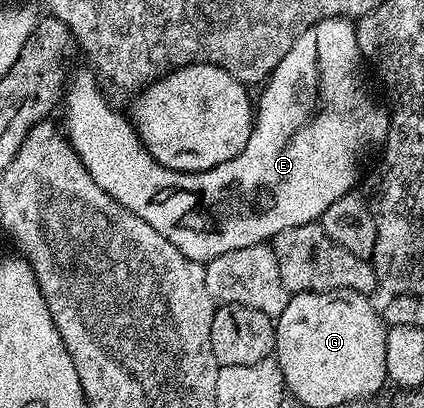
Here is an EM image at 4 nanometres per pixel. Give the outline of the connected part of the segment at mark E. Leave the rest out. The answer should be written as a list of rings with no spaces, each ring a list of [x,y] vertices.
[[[335,16],[334,18],[330,18],[329,20],[320,20],[314,26],[310,26],[306,29],[303,34],[298,37],[298,39],[294,42],[294,46],[290,46],[290,51],[286,54],[286,58],[282,58],[282,62],[278,62],[278,66],[272,71],[271,76],[268,77],[266,83],[263,85],[262,91],[264,93],[261,94],[260,100],[258,96],[258,103],[254,108],[254,119],[252,121],[252,133],[250,134],[250,138],[246,142],[246,146],[237,154],[237,156],[232,159],[230,162],[222,162],[218,166],[214,166],[210,170],[206,170],[205,172],[175,172],[174,170],[170,170],[169,168],[164,168],[156,159],[154,159],[148,151],[144,149],[144,144],[140,140],[140,135],[136,133],[136,129],[133,128],[131,119],[127,115],[124,116],[120,112],[115,112],[114,109],[111,108],[110,105],[104,101],[104,96],[100,93],[100,88],[96,85],[97,77],[93,75],[91,71],[88,72],[80,72],[71,77],[67,81],[66,91],[62,97],[62,104],[64,108],[64,124],[68,127],[68,132],[66,131],[66,139],[69,144],[71,144],[72,149],[76,151],[78,154],[78,158],[82,163],[84,163],[84,169],[90,174],[90,178],[95,182],[99,188],[104,191],[109,198],[112,200],[116,200],[120,205],[127,211],[133,212],[138,218],[142,218],[142,222],[146,222],[150,226],[154,228],[158,232],[158,234],[162,234],[162,238],[166,238],[183,256],[186,258],[190,258],[191,260],[198,260],[201,262],[207,262],[209,260],[213,260],[214,258],[218,258],[218,254],[230,254],[230,250],[242,250],[242,246],[254,246],[255,244],[262,244],[265,242],[271,242],[275,240],[277,234],[279,234],[282,230],[286,230],[287,228],[293,228],[294,226],[302,226],[303,224],[310,224],[316,221],[319,221],[320,215],[323,214],[326,210],[330,210],[330,205],[334,202],[338,202],[338,198],[342,198],[342,194],[346,194],[347,192],[353,191],[357,187],[356,185],[356,175],[360,172],[360,159],[363,158],[364,155],[367,154],[368,151],[371,150],[372,147],[383,145],[384,141],[388,138],[388,122],[390,119],[390,112],[387,107],[379,108],[378,105],[375,104],[374,101],[368,97],[368,92],[364,89],[364,84],[360,81],[360,64],[362,65],[362,57],[360,54],[360,47],[358,46],[358,42],[356,41],[356,26],[355,23],[351,19],[341,18]]]

